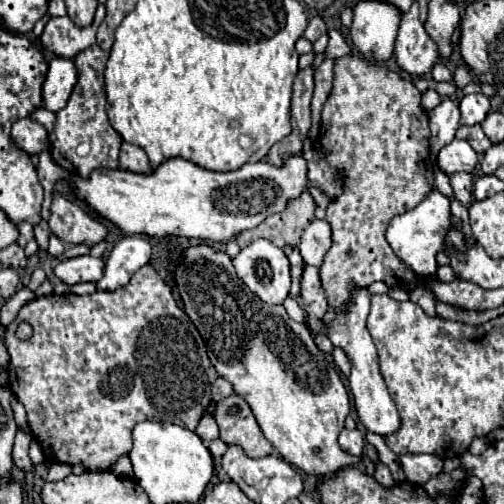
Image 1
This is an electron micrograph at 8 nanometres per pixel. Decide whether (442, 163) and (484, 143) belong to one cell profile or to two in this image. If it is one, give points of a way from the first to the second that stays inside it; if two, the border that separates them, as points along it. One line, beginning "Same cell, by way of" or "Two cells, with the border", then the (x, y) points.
Two cells, with the border (456, 138), (468, 141), (469, 145), (471, 145), (471, 147), (473, 147), (473, 149), (480, 156)

